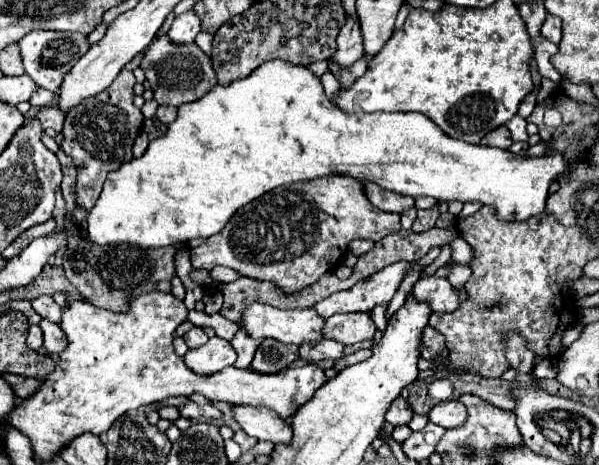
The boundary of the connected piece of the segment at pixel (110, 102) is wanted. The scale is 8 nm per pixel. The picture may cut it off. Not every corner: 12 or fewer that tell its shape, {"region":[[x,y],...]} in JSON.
{"region":[[122,69],[64,121],[76,205],[90,211],[106,173],[142,131],[134,75]]}

